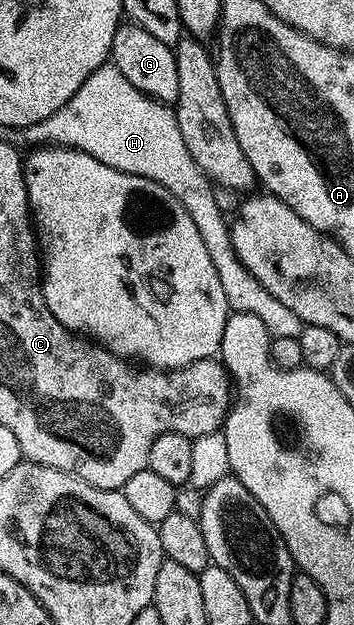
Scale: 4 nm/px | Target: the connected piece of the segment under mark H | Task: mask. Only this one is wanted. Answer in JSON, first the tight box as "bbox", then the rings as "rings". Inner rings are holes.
{"bbox":[20,61,304,338],"rings":[[[108,61],[100,69],[96,69],[96,73],[92,73],[92,77],[88,77],[88,81],[84,81],[84,85],[80,85],[76,93],[72,93],[69,101],[60,109],[56,109],[56,113],[52,113],[52,117],[31,127],[21,128],[20,135],[24,142],[34,143],[30,145],[75,147],[77,151],[96,157],[96,161],[104,161],[104,165],[112,169],[120,169],[136,177],[148,177],[164,185],[164,189],[168,189],[168,193],[172,193],[172,197],[176,197],[176,201],[180,201],[180,205],[188,209],[192,222],[196,224],[204,246],[208,249],[208,257],[212,257],[212,265],[216,265],[216,274],[220,277],[221,287],[224,288],[224,297],[228,297],[231,312],[252,313],[252,317],[260,317],[260,321],[264,321],[273,338],[298,338],[304,326],[302,319],[296,317],[296,313],[288,309],[288,305],[280,305],[280,301],[276,301],[276,297],[272,297],[272,293],[268,293],[268,289],[264,289],[264,285],[260,285],[260,281],[256,281],[256,277],[252,277],[248,269],[244,269],[240,257],[236,257],[228,215],[226,219],[217,197],[214,196],[215,184],[203,173],[200,165],[192,161],[192,153],[188,153],[187,147],[184,146],[184,137],[180,137],[180,125],[174,116],[173,106],[160,103],[136,89],[136,85],[132,85],[132,81],[128,81],[128,77],[124,77],[124,73],[120,73],[120,69],[116,69],[113,62]]]}

